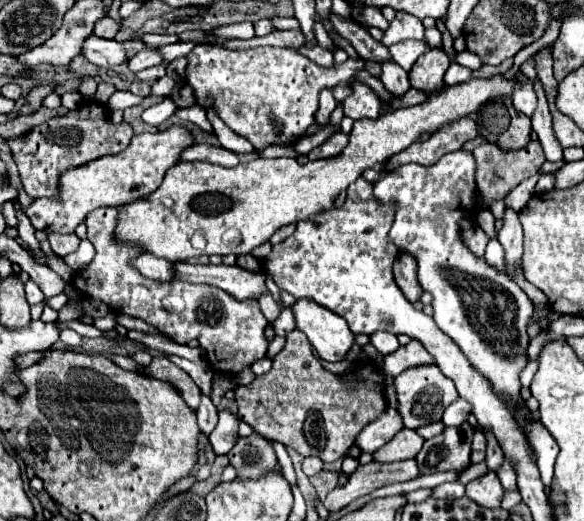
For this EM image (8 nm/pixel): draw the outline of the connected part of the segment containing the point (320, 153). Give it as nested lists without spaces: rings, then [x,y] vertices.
[[[337,131],[333,133],[321,147],[315,147],[307,157],[309,159],[327,159],[327,157],[333,157],[333,155],[339,155],[343,149],[345,149],[345,143],[349,141],[349,135]]]

